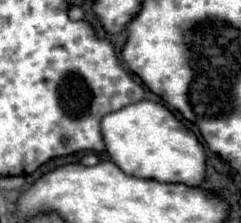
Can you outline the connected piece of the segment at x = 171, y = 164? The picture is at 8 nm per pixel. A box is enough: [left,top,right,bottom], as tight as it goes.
[101,100,205,186]

